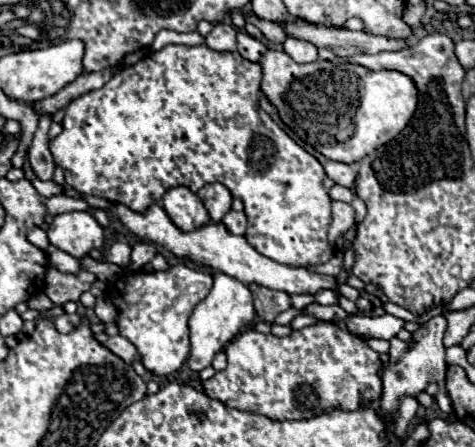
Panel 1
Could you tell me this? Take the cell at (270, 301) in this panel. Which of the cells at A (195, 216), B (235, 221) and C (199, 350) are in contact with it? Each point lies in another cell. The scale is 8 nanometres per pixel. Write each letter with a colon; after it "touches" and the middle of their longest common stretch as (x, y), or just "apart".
A: apart
B: apart
C: touches (253, 301)

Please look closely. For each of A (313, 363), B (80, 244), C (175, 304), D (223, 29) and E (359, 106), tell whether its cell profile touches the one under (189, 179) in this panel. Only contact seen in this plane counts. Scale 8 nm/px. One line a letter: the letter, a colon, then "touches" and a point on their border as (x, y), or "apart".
A: apart
B: apart
C: apart
D: touches (218, 51)
E: touches (262, 77)

